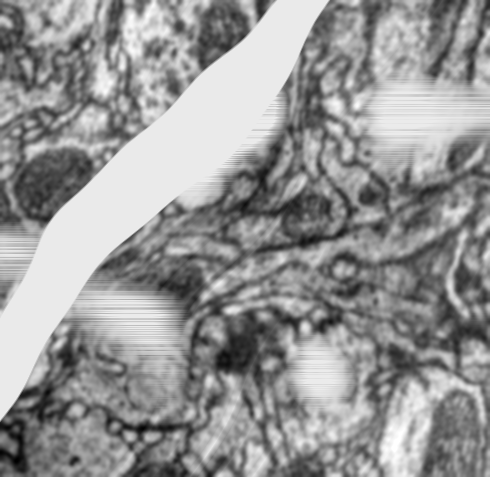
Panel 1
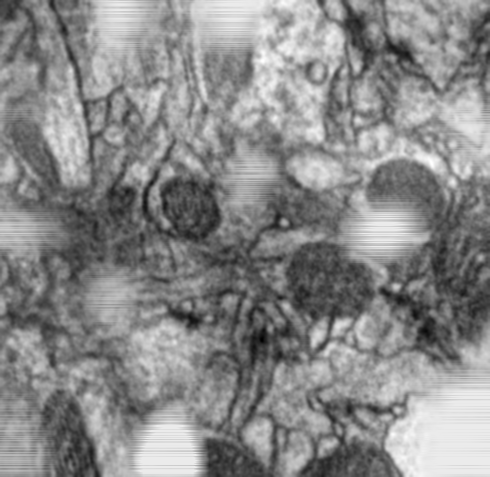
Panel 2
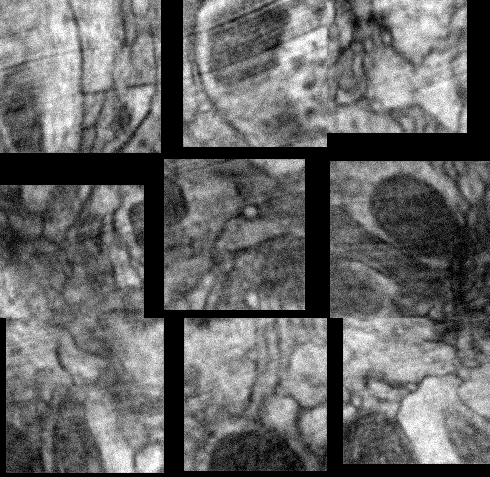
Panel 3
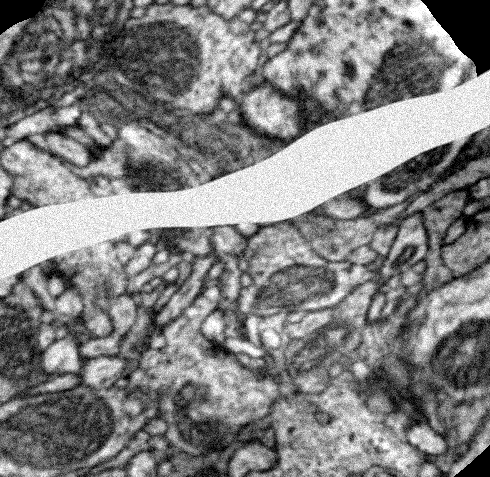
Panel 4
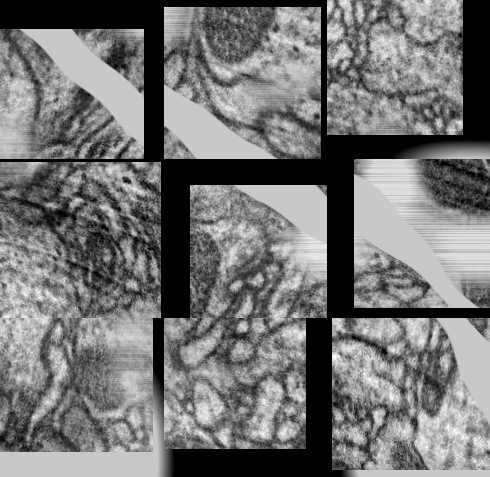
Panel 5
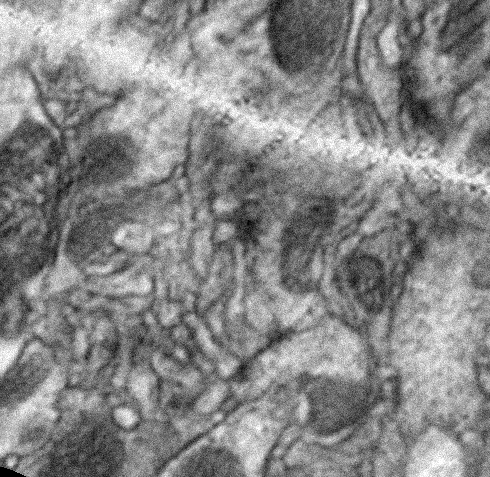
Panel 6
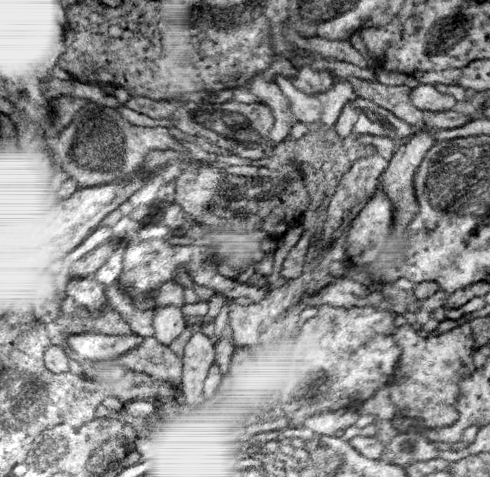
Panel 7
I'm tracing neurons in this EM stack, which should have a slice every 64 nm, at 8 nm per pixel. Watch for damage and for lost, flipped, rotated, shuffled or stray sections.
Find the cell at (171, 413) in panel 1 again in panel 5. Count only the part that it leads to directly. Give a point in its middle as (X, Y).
(354, 369)

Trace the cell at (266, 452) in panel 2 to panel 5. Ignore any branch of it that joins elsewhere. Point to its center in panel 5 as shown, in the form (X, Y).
(209, 409)

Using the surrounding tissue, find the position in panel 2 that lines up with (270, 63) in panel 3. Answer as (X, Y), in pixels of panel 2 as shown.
(246, 67)

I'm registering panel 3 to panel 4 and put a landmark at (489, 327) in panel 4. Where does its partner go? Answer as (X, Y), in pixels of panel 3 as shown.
(32, 88)

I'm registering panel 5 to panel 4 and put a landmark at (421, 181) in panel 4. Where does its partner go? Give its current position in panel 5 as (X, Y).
(203, 33)

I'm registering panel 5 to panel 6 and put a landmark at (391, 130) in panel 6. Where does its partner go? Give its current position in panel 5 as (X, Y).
(80, 139)

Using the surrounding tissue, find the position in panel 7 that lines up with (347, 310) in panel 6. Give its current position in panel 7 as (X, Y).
(192, 139)

